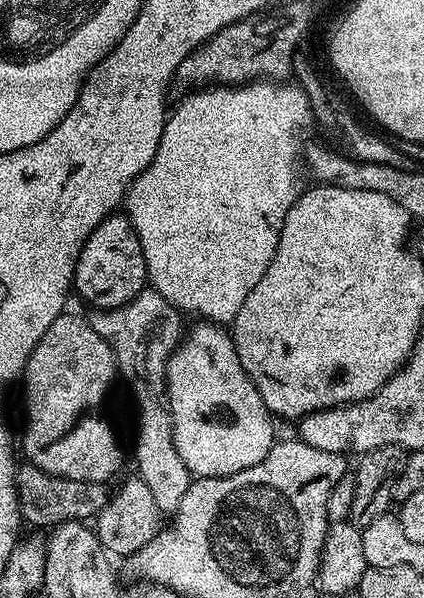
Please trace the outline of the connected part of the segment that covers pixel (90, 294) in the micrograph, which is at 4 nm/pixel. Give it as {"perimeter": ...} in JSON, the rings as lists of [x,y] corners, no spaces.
{"perimeter":[[[116,211],[89,235],[81,247],[75,264],[73,289],[91,304],[92,310],[116,309],[135,300],[137,294],[148,284],[145,255],[141,243],[131,226],[131,220],[122,212]]]}

